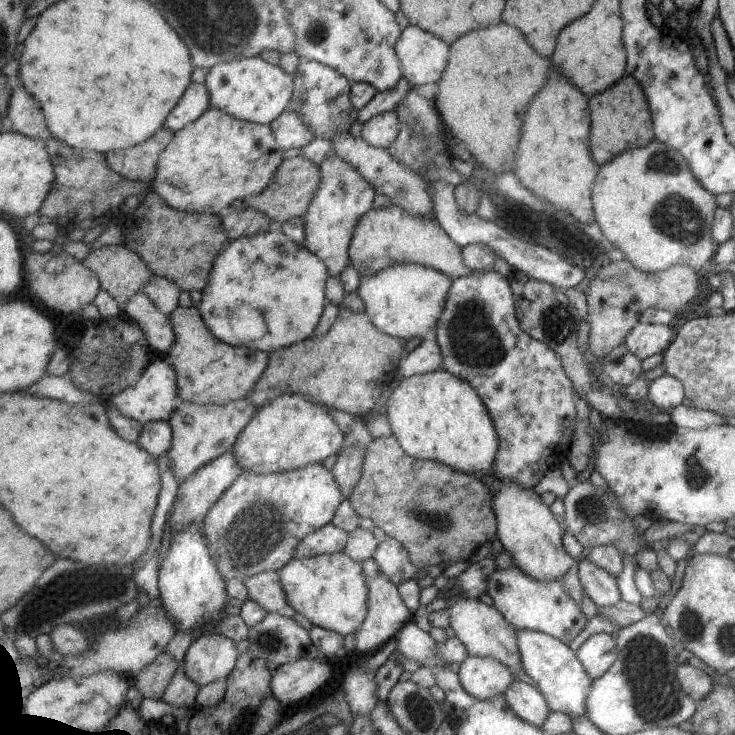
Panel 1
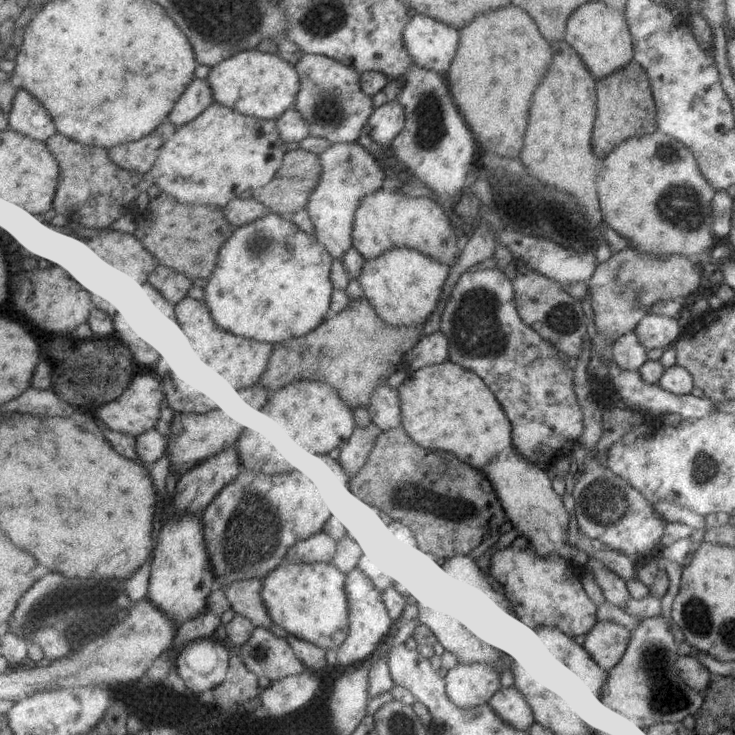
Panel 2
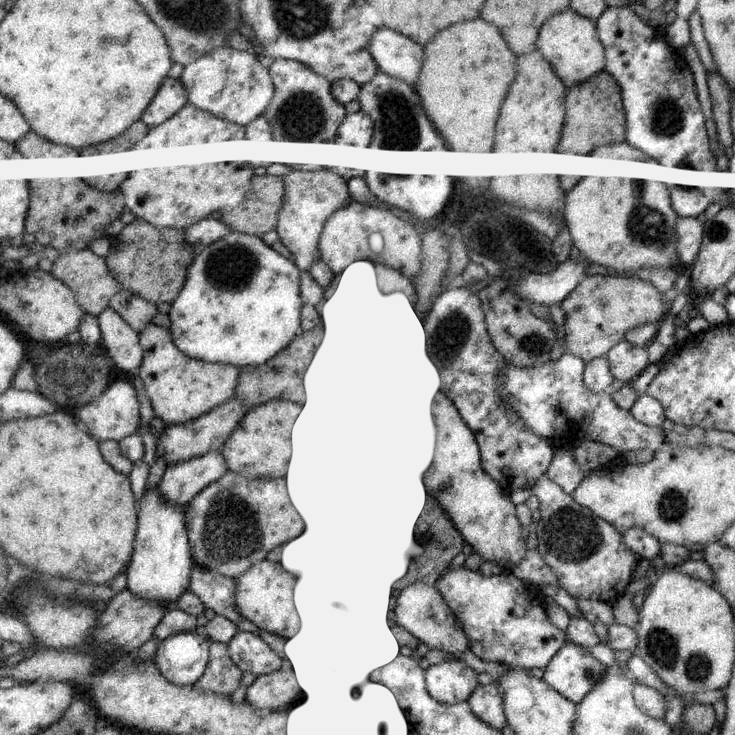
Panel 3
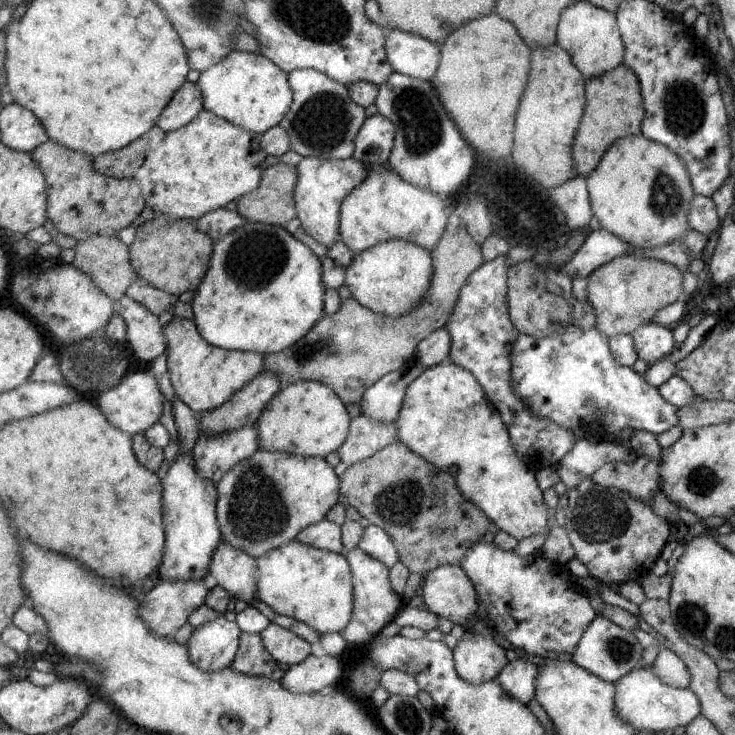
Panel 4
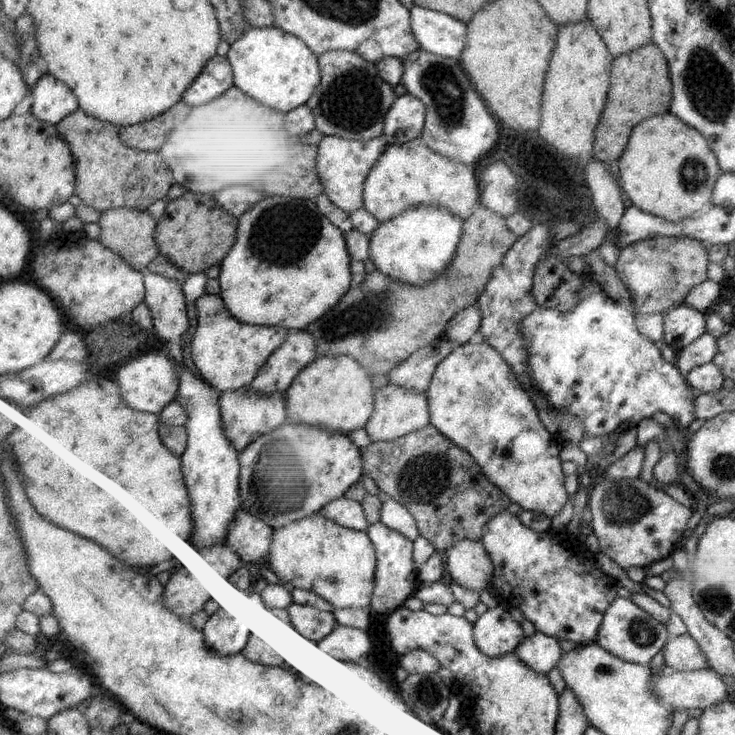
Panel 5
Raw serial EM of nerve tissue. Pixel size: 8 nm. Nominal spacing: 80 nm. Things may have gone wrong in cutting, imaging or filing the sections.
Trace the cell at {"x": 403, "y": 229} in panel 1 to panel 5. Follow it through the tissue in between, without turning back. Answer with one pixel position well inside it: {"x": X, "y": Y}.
{"x": 410, "y": 174}

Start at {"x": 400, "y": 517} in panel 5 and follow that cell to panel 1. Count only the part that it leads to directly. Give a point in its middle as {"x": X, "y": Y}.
{"x": 394, "y": 558}

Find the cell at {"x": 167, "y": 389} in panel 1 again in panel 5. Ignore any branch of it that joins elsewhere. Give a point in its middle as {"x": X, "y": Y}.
{"x": 149, "y": 383}

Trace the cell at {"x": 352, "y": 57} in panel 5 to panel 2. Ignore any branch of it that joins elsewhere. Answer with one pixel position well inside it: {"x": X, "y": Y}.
{"x": 331, "y": 99}

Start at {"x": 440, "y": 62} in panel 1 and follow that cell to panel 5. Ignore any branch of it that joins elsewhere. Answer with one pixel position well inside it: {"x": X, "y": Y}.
{"x": 443, "y": 35}

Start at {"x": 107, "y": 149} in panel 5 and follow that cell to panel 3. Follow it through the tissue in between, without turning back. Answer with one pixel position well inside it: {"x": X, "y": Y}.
{"x": 64, "y": 212}

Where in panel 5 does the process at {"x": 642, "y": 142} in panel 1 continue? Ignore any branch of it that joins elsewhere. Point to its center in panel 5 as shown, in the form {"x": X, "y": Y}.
{"x": 641, "y": 81}

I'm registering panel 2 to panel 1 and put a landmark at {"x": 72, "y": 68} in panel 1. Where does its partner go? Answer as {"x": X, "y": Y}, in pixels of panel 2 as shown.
{"x": 75, "y": 65}

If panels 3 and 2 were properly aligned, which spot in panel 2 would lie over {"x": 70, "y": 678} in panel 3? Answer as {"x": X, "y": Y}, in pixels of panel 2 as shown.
{"x": 94, "y": 683}

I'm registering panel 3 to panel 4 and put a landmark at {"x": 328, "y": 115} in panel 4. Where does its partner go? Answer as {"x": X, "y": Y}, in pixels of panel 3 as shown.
{"x": 308, "y": 111}

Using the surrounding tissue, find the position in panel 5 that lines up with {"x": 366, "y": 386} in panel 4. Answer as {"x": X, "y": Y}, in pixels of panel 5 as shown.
{"x": 392, "y": 363}

